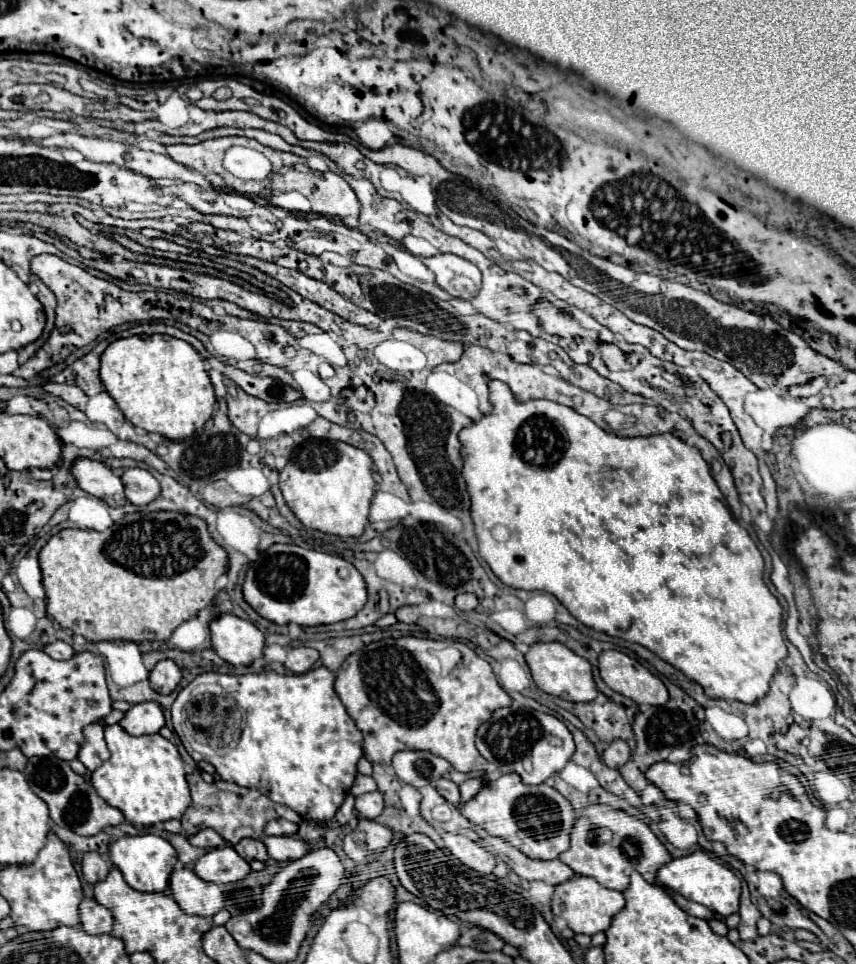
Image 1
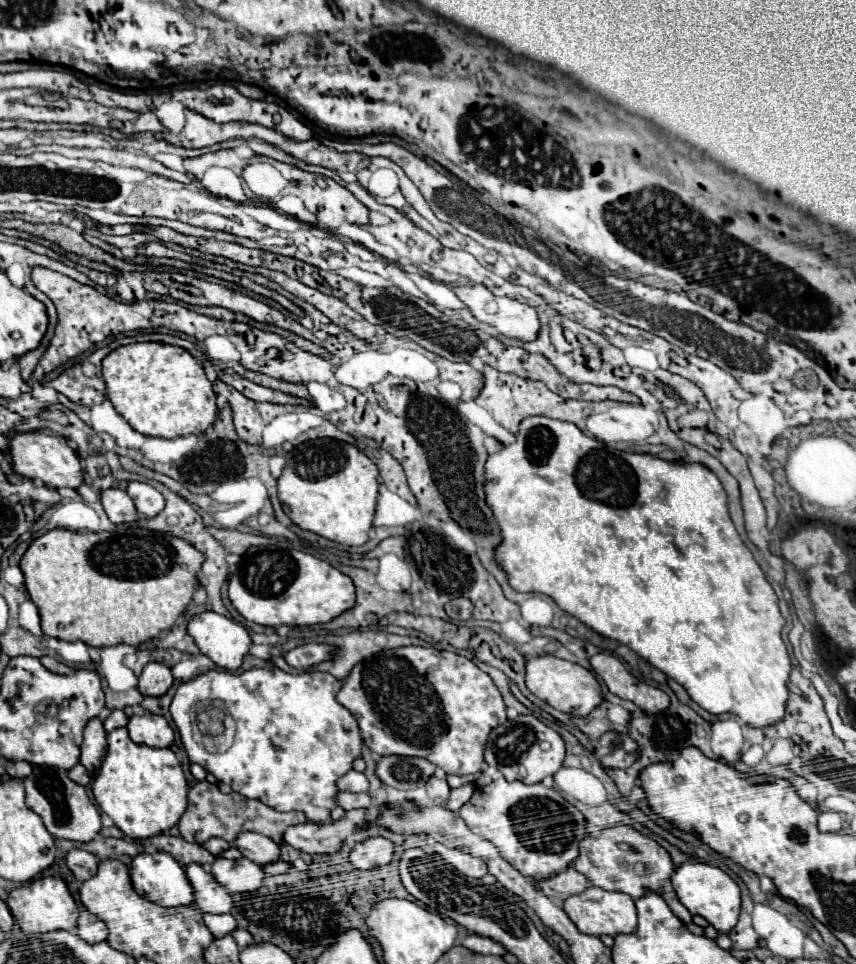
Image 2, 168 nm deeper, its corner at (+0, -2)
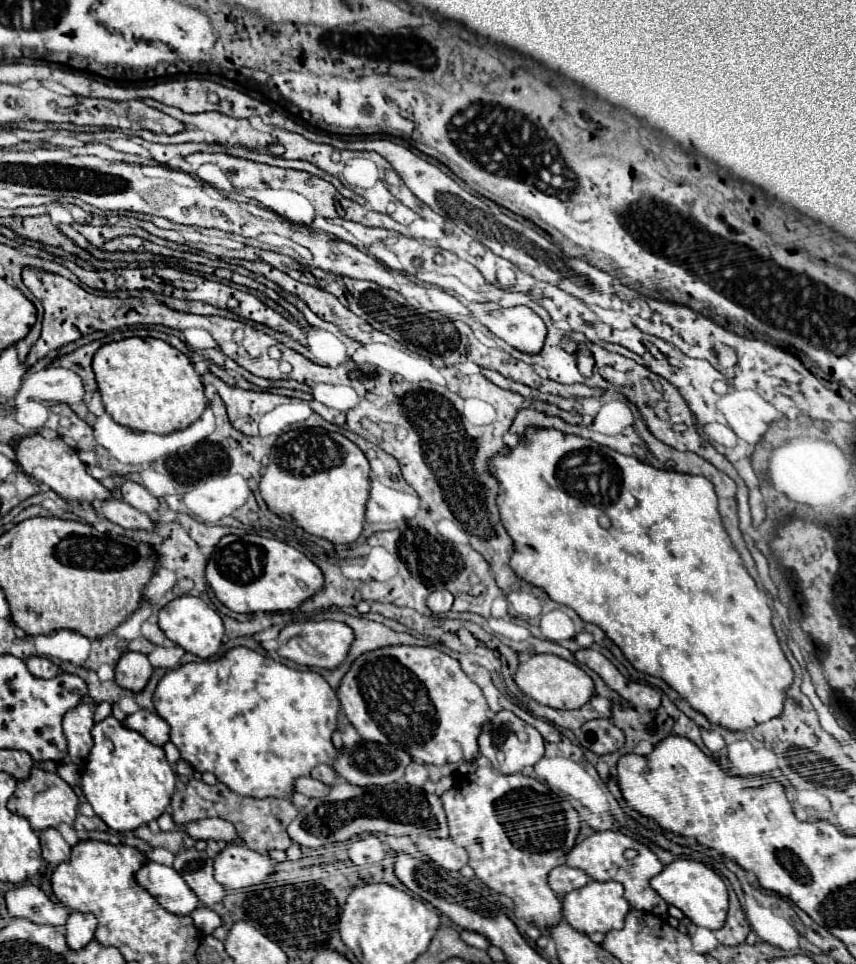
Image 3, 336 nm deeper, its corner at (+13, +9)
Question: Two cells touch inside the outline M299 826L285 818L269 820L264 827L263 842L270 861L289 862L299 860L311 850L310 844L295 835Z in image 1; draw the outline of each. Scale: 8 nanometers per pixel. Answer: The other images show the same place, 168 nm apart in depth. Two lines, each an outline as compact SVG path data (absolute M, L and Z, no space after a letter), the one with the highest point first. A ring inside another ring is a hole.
M285 818L269 820L264 827L264 836L290 836L295 835L299 826Z
M296 835L263 836L262 839L266 849L268 849L269 859L272 862L299 860L313 850L306 840L302 840Z

